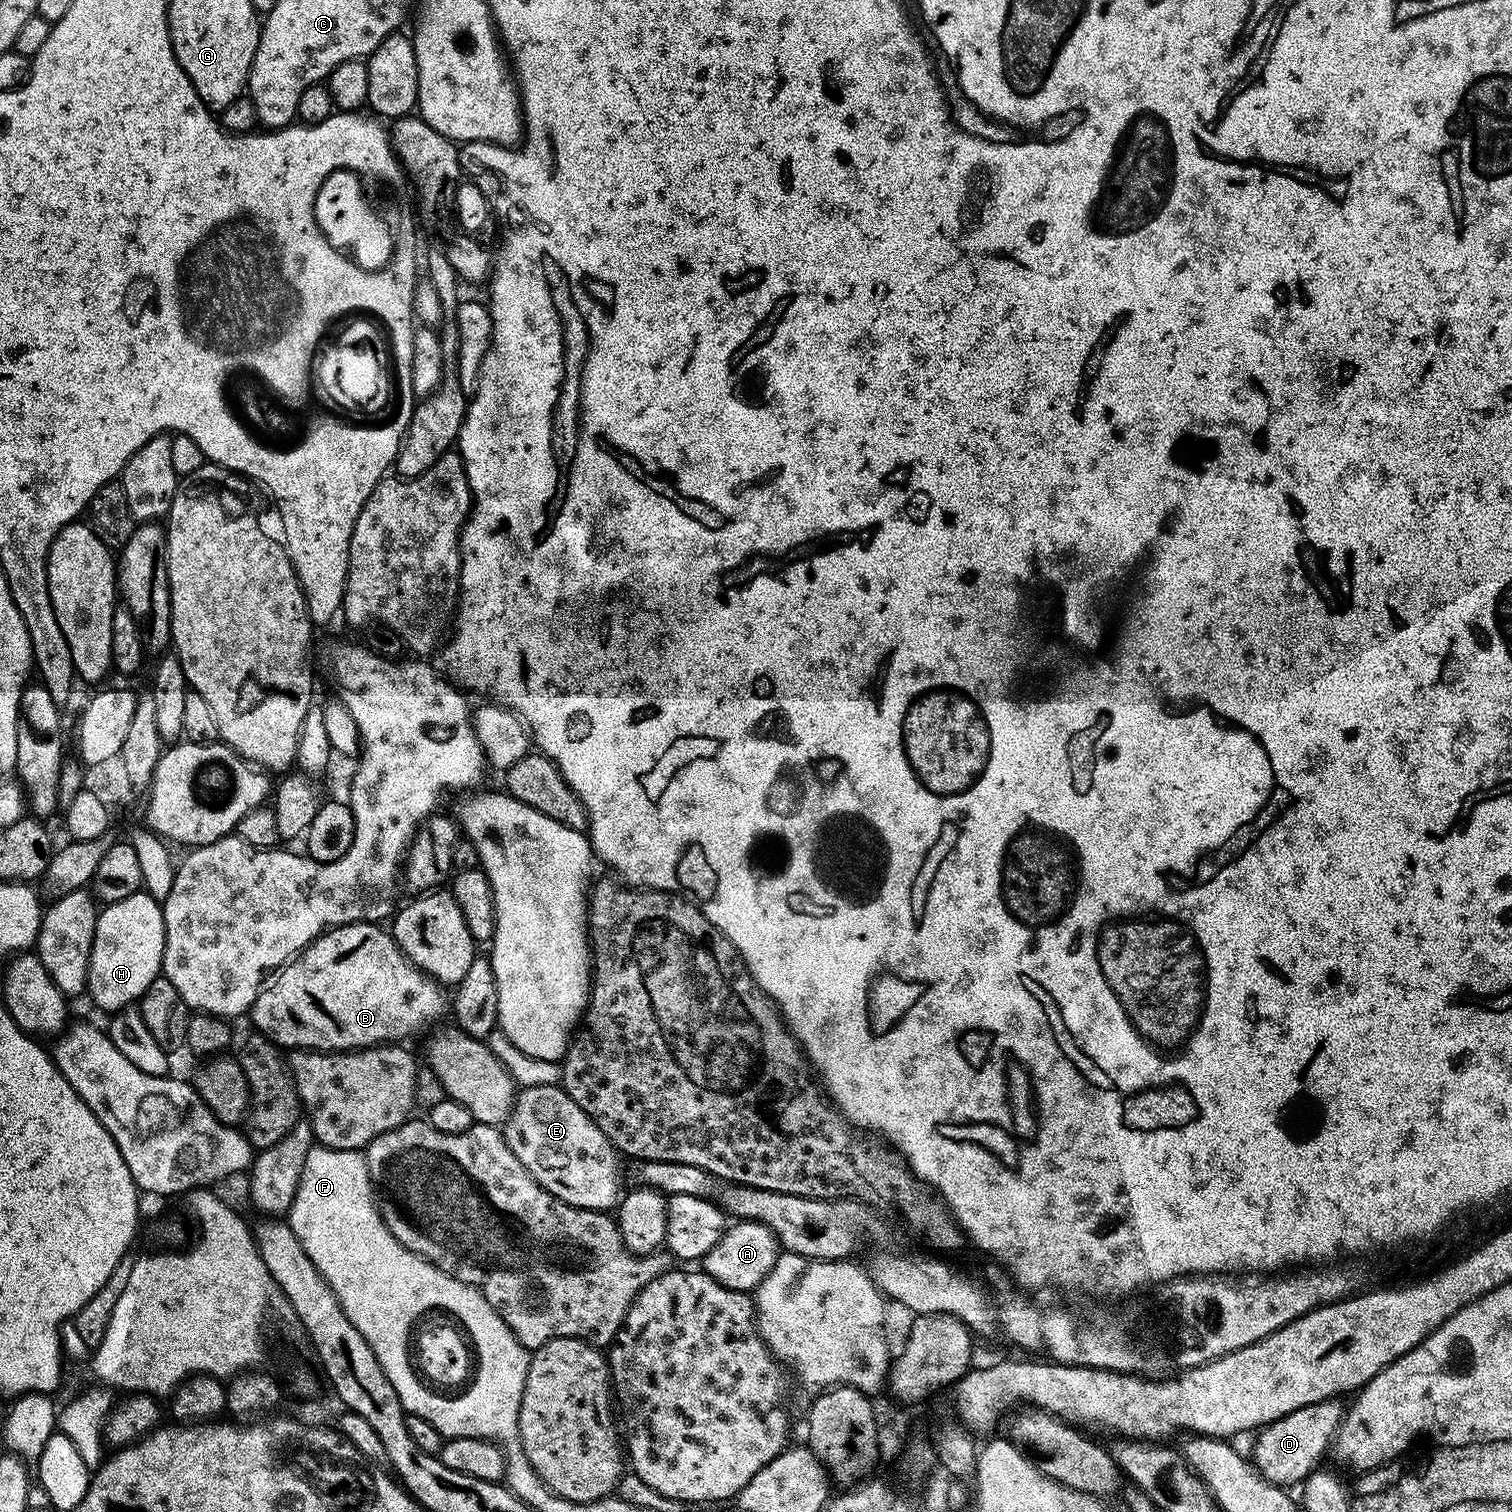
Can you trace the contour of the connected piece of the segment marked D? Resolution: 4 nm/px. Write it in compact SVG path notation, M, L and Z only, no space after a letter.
M1330 1399L1322 1403L1300 1407L1290 1415L1265 1425L1259 1431L1259 1438L1254 1448L1253 1463L1261 1476L1283 1488L1299 1485L1317 1469L1318 1460L1327 1452L1343 1425L1346 1410L1341 1401Z

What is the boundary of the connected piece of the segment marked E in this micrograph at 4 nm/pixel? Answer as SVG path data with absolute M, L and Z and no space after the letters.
M555 1084L521 1087L517 1091L516 1102L512 1105L512 1113L502 1125L502 1131L506 1146L514 1150L514 1158L518 1158L518 1162L526 1166L530 1178L554 1194L554 1198L575 1208L589 1208L595 1212L617 1207L622 1195L619 1176L621 1157L606 1134L598 1130L596 1123L584 1113L584 1108L578 1106L578 1102L574 1102L574 1098L570 1098L563 1087Z

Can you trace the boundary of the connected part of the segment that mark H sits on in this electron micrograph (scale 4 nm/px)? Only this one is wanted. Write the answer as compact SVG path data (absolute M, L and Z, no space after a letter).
M146 892L101 907L96 918L86 992L106 1014L135 1005L164 967L164 910L161 901Z

